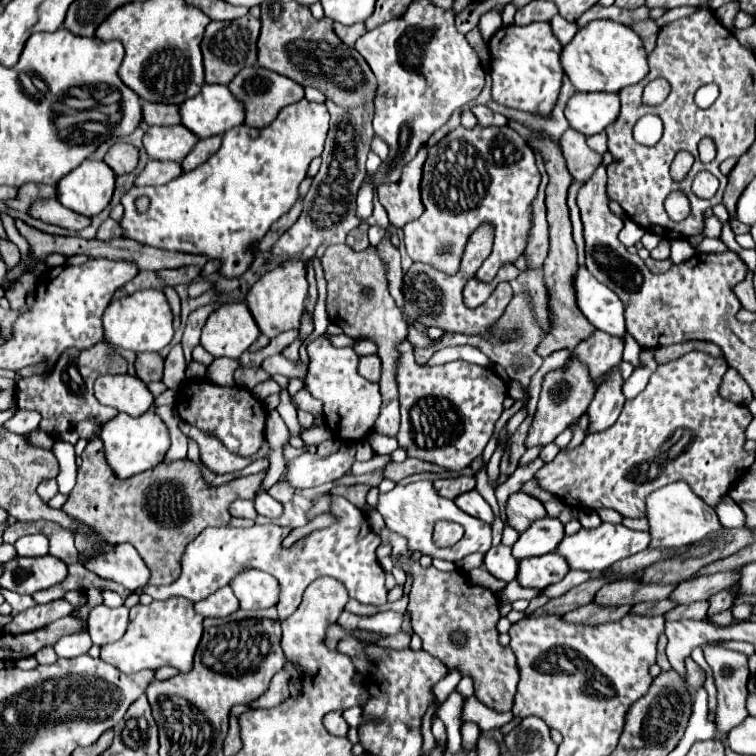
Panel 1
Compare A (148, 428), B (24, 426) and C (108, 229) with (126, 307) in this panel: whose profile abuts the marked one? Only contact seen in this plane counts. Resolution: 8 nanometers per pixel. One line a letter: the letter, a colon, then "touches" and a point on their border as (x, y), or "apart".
A: apart
B: apart
C: apart

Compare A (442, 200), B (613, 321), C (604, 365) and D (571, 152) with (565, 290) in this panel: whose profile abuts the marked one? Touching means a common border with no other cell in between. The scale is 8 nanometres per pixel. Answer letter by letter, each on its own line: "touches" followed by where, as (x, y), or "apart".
A: touches (529, 146)
B: touches (577, 302)
C: touches (582, 341)
D: touches (564, 162)

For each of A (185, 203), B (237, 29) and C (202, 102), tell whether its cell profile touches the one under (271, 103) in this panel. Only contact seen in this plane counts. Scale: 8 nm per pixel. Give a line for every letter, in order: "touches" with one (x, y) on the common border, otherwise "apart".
A: touches (274, 117)
B: touches (240, 71)
C: touches (237, 101)

